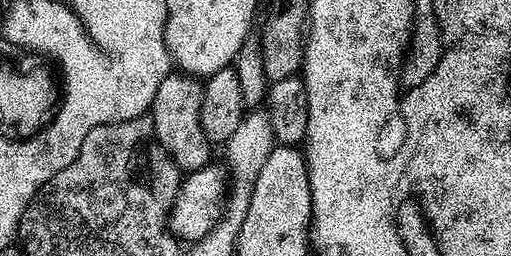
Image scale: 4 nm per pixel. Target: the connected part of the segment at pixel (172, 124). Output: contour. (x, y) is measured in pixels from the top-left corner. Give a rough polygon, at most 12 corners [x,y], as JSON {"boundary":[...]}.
{"boundary":[[160,76],[149,116],[188,174],[212,164],[201,131],[203,81]]}

